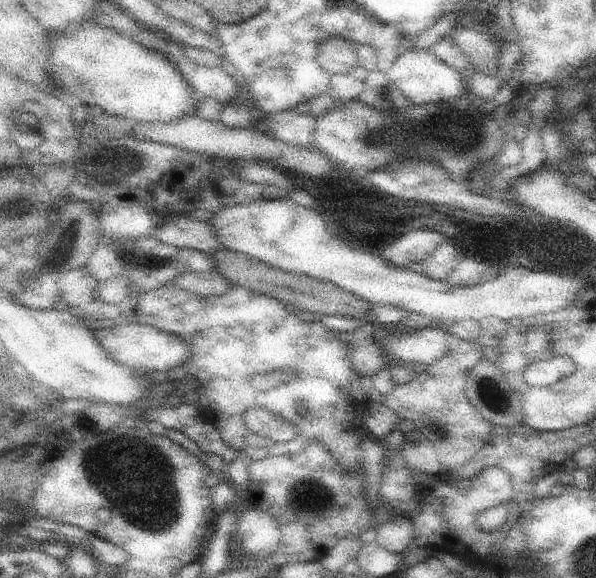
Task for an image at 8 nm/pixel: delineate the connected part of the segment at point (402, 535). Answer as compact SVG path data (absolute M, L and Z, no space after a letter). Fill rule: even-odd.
M394 515L377 528L377 542L390 552L399 553L410 546L414 531L405 516Z

